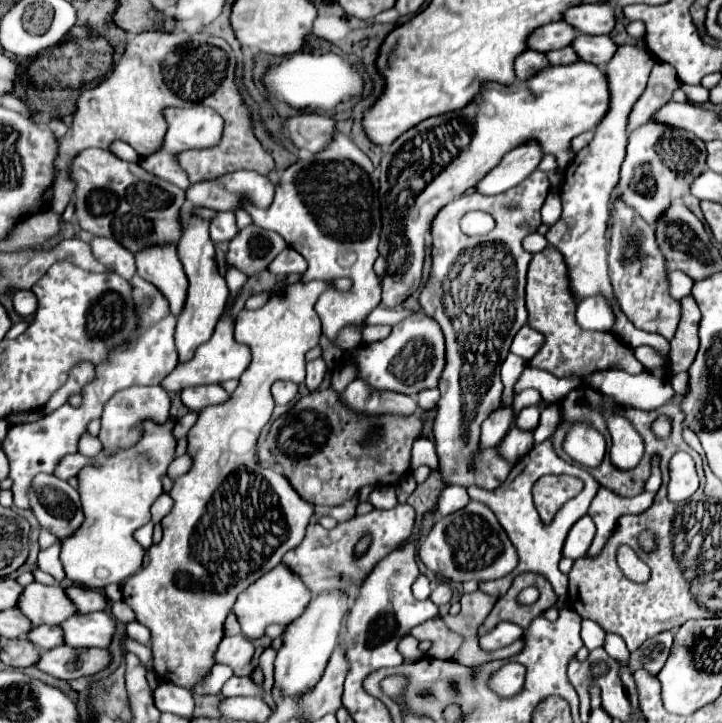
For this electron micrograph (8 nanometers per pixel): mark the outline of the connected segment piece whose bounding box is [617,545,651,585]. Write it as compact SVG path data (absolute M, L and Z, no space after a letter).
M621 545L617 549L617 565L623 571L623 575L627 575L631 581L643 585L649 581L649 567L635 555L633 549L629 549L627 545Z

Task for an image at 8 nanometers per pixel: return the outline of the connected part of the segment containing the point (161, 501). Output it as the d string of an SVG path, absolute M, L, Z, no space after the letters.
M163 493L163 495L153 503L153 507L151 507L153 523L161 523L161 519L171 511L171 507L173 507L173 499L171 499L167 493Z

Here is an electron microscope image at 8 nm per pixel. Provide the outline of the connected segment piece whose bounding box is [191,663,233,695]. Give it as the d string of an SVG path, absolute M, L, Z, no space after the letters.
M217 663L217 665L213 665L213 667L209 669L209 673L203 677L205 681L201 681L201 685L195 685L195 687L191 689L191 693L195 693L195 695L197 695L197 693L203 693L203 695L219 695L219 691L221 691L225 679L229 679L229 677L233 677L233 671L231 671L227 665Z

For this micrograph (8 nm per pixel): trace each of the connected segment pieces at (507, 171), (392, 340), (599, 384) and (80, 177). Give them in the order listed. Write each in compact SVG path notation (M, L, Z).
M525 143L513 151L509 151L493 171L483 175L475 185L475 193L479 195L497 195L515 185L519 185L529 173L533 173L541 161L541 149L537 143Z
M417 311L397 325L391 335L377 343L361 343L349 353L349 361L357 367L357 379L363 379L373 391L395 391L415 397L425 389L437 387L445 363L445 341L441 329L423 311Z
M619 370L598 371L593 373L589 383L601 393L617 399L621 405L645 411L658 409L675 395L667 381L645 378L645 373L630 375Z
M85 149L77 153L69 167L75 183L73 201L77 223L83 231L113 237L131 253L153 243L177 243L181 237L179 211L185 205L185 191L177 185L155 179L141 165L123 161L105 149Z

